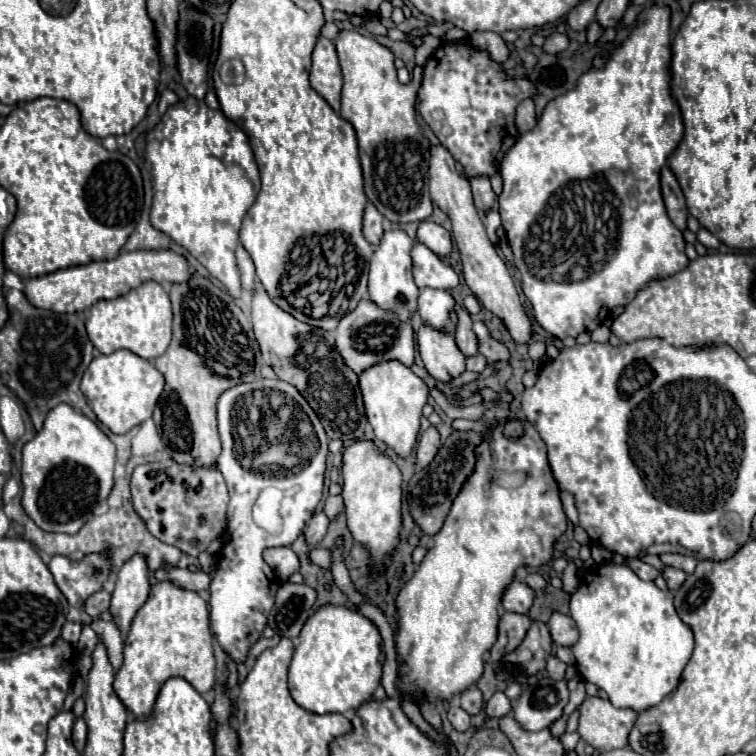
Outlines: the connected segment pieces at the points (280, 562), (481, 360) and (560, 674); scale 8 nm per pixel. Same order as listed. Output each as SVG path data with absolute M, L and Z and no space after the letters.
M288 546L286 548L270 548L268 552L264 552L264 560L272 566L272 570L276 572L276 576L280 580L288 580L290 574L294 574L300 568L298 556Z
M479 354L478 356L466 357L466 370L481 373L486 367L486 358Z
M550 656L548 658L548 666L546 666L546 672L552 680L562 680L564 678L564 672L566 672L566 664L558 658L558 656Z

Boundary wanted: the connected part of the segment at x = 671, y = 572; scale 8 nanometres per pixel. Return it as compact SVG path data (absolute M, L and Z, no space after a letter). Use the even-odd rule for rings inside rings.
M664 566L662 576L668 582L668 588L670 590L678 590L680 584L686 580L686 572L684 570L678 570L678 568L672 568L672 566Z

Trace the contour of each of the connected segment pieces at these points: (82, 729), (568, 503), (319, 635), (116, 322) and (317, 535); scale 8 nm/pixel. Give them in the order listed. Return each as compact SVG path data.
M76 718L74 720L74 728L72 728L72 742L74 742L74 746L76 746L76 750L78 752L82 752L84 750L84 744L86 744L86 724L84 724L84 720L82 718Z
M562 492L560 498L562 498L562 508L564 508L566 518L568 518L572 524L578 524L578 512L576 512L576 506L574 506L572 496L570 496L568 492Z
M326 604L316 610L304 624L290 672L290 694L308 712L348 712L370 700L380 686L382 676L382 636L372 620L346 606Z
M150 280L114 300L98 300L86 318L86 332L102 354L128 348L146 360L154 360L170 346L170 298L162 284Z
M316 512L316 514L312 516L312 520L306 524L306 530L304 530L306 540L308 540L310 544L318 544L318 542L324 538L324 534L326 534L328 524L330 524L328 516L326 516L324 512Z

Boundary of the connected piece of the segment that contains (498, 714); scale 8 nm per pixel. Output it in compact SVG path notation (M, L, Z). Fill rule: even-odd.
M496 692L496 694L486 702L486 708L484 708L484 712L486 712L488 716L494 716L494 718L502 718L502 716L510 714L510 710L512 710L512 706L510 706L510 700L506 698L504 692Z

